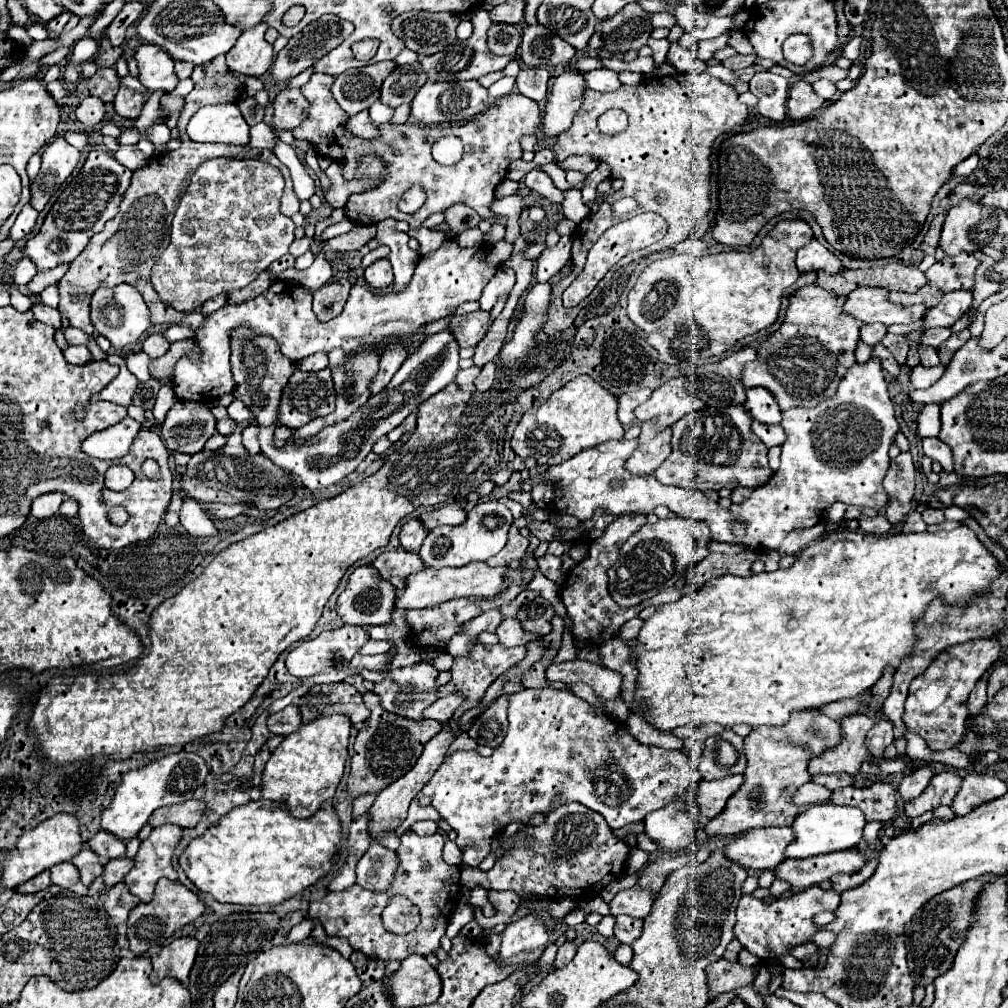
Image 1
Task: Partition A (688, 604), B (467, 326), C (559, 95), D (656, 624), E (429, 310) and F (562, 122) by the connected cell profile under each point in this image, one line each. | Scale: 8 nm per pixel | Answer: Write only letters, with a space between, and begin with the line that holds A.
A D
B
C F
E

